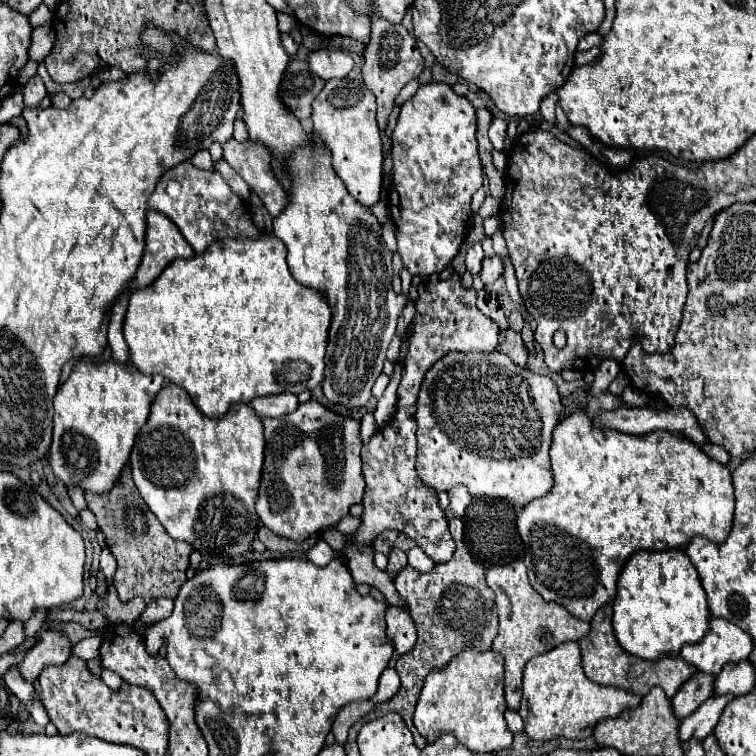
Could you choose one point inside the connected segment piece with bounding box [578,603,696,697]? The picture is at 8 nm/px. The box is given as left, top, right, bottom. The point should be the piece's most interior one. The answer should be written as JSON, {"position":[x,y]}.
{"position":[603,660]}

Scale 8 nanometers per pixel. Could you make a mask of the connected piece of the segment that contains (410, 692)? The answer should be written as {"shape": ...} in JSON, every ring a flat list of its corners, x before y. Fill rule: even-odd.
{"shape":[[460,517,450,519,452,525,452,537,458,539,458,549,454,551,454,557,446,563,436,563,432,571,420,573,406,565,398,577,394,579,396,591,406,599,410,615,418,627,418,641,414,649,406,655,400,655,396,661,396,671,400,675,400,689,398,693,374,709,374,715,394,711,398,713,406,725,410,727,414,735,414,743,418,747,426,747,426,739,416,731,412,723,414,705,418,701,422,683,426,675,432,669,444,667,454,655,458,655,462,649,474,647,474,649,490,649,496,633,498,633,498,617,496,617,496,603,494,603,494,591,486,585,484,579,484,567,472,559,468,553,468,547,464,543,464,523]]}

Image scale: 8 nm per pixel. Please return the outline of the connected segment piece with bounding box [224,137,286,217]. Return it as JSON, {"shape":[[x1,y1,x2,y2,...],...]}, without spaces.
{"shape":[[232,137,224,143,224,161,240,173,250,191,262,199,272,217,286,207,286,191,272,173,272,153,266,149,266,145,250,139,240,143]]}

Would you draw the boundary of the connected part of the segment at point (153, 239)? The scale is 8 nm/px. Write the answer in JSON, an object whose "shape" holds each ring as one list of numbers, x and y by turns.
{"shape":[[150,209,146,213,146,223,146,249,136,273,136,287,150,285,174,259,194,257,180,229,164,213]]}

